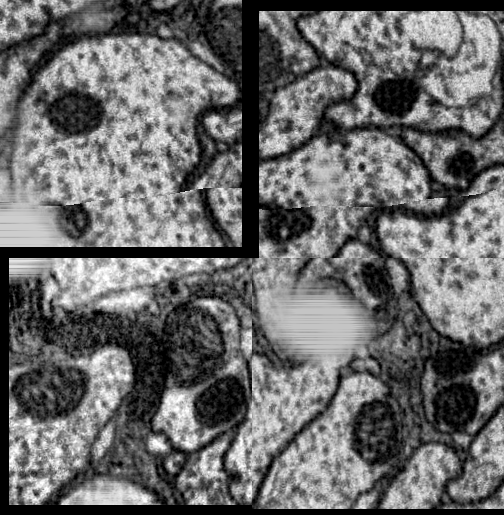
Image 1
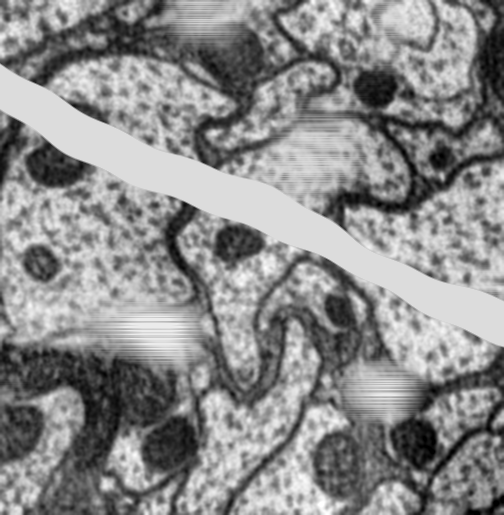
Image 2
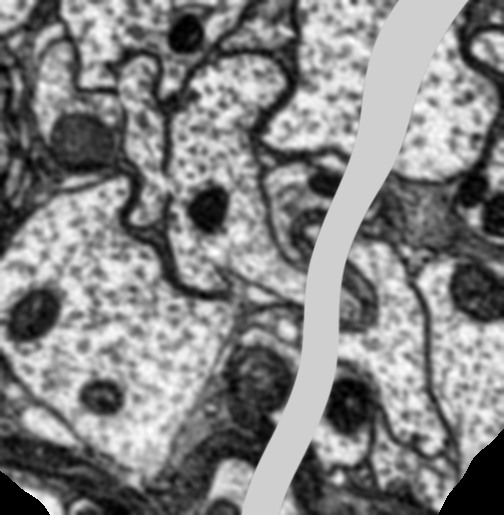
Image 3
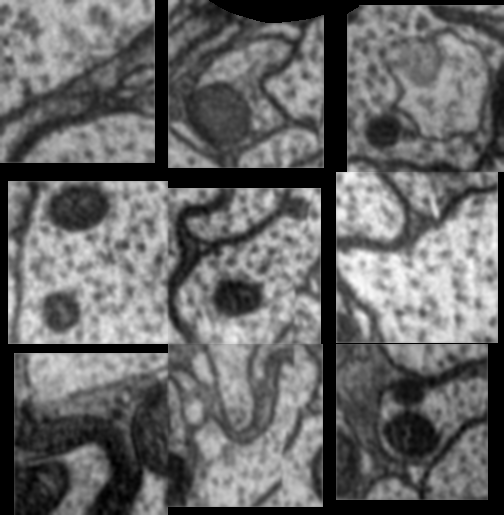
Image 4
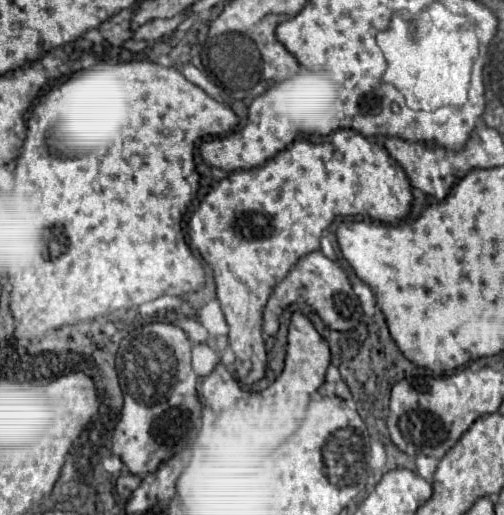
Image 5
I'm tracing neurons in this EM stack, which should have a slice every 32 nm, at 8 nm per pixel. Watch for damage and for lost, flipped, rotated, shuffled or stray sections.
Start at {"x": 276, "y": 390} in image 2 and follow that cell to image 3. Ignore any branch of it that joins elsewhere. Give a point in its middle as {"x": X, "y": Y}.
{"x": 391, "y": 353}

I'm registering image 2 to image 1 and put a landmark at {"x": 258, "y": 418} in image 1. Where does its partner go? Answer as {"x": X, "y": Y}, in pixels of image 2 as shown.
{"x": 217, "y": 456}

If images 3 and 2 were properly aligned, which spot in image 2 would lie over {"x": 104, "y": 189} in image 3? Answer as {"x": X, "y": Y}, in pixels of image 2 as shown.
{"x": 212, "y": 95}

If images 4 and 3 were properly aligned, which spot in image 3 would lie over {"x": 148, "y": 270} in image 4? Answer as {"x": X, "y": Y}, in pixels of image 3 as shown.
{"x": 134, "y": 303}

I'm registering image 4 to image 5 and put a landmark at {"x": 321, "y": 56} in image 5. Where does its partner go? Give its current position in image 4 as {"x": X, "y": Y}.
{"x": 309, "y": 108}

